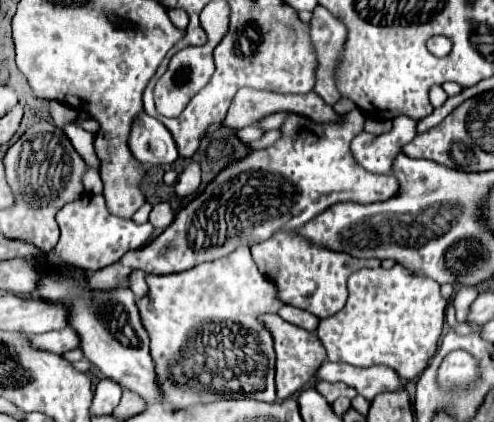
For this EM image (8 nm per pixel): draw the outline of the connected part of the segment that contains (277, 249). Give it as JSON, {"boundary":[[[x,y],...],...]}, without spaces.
{"boundary":[[[277,232],[269,240],[251,246],[253,260],[261,274],[269,276],[279,286],[279,298],[295,308],[307,310],[317,318],[327,318],[339,312],[347,302],[347,278],[361,268],[379,268],[381,260],[361,260],[343,252],[313,246],[307,238],[297,232]]]}

